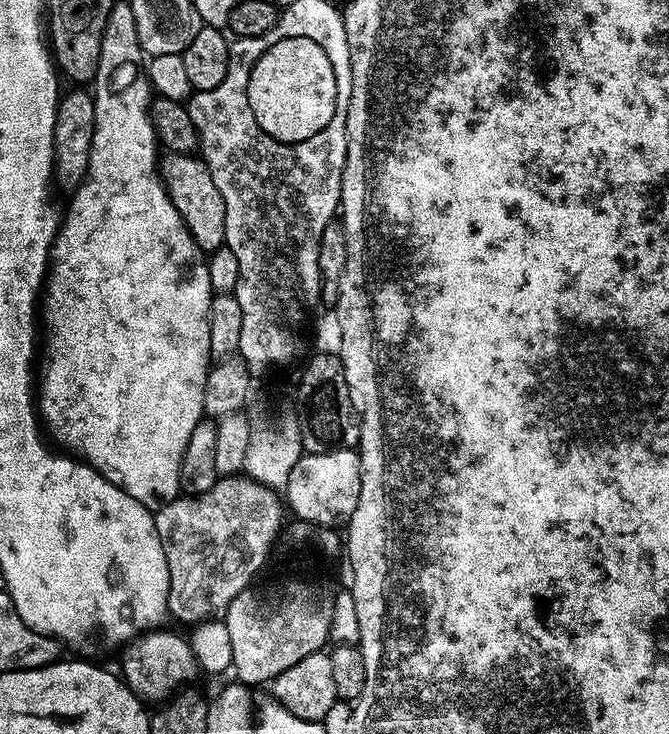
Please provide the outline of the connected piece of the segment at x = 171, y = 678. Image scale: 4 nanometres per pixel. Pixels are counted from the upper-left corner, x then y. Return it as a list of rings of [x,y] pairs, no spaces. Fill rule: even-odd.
[[[149,630],[129,640],[123,645],[124,657],[120,660],[119,671],[122,679],[141,701],[160,700],[171,697],[177,690],[183,689],[187,680],[192,680],[198,673],[196,656],[192,645],[176,632],[165,630]],[[124,671],[124,672],[123,672]],[[164,696],[164,697],[163,697]]]

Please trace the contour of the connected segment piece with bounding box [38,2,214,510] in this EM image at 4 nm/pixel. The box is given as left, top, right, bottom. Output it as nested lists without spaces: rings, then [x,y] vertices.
[[[128,2],[113,3],[112,9],[109,10],[108,21],[105,24],[104,33],[101,35],[101,54],[98,59],[98,68],[94,79],[94,138],[92,139],[92,149],[90,150],[90,158],[88,159],[88,172],[84,176],[79,188],[76,189],[71,197],[72,205],[65,211],[62,216],[60,231],[56,233],[56,239],[52,241],[52,254],[48,258],[48,275],[46,283],[42,289],[42,328],[48,333],[42,336],[42,360],[44,356],[44,369],[38,372],[38,416],[46,425],[47,431],[52,431],[51,439],[59,445],[61,449],[67,450],[71,455],[81,459],[84,463],[92,467],[95,472],[102,474],[114,486],[118,486],[126,494],[130,494],[130,498],[134,498],[138,503],[146,509],[155,510],[162,504],[167,504],[169,500],[177,499],[178,493],[181,491],[179,486],[179,463],[182,462],[182,454],[186,450],[186,442],[190,442],[190,434],[194,430],[194,426],[198,426],[204,414],[203,408],[203,386],[206,382],[207,374],[210,367],[209,353],[209,330],[208,330],[208,308],[212,305],[214,291],[207,276],[207,263],[202,255],[199,246],[193,242],[192,236],[188,232],[188,228],[182,222],[182,218],[178,214],[178,210],[170,202],[168,191],[164,189],[164,184],[160,180],[158,171],[158,143],[155,134],[155,126],[151,122],[151,114],[149,105],[154,99],[154,92],[149,85],[147,79],[142,78],[142,62],[140,66],[140,58],[142,59],[142,51],[138,40],[138,32],[136,30],[136,22],[134,12]]]

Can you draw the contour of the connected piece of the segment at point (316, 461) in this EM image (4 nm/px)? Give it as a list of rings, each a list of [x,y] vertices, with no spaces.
[[[353,449],[305,453],[290,472],[284,495],[299,521],[317,527],[335,527],[347,523],[361,493],[360,456]]]

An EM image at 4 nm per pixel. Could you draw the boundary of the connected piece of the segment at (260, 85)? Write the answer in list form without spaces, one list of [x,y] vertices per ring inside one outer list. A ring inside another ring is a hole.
[[[306,36],[306,40],[282,42],[266,56],[260,52],[248,66],[242,90],[254,126],[270,142],[272,128],[294,128],[296,120],[300,138],[314,138],[328,130],[338,118],[346,118],[352,93],[352,68],[336,68],[336,62],[332,62],[330,52],[326,50],[326,42],[322,38]],[[294,102],[300,102],[300,106],[294,106]]]

